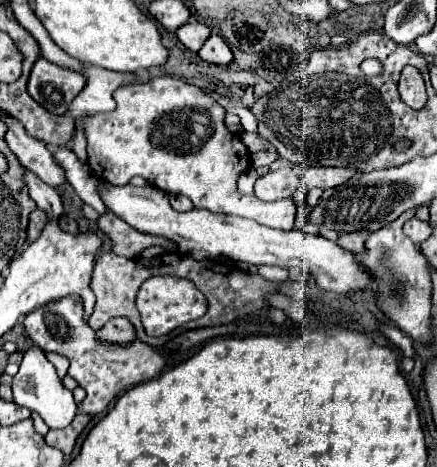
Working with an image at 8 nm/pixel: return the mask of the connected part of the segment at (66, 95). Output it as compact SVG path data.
M43 56L34 63L27 91L47 111L57 113L57 103L69 103L85 85L81 73L59 67Z

